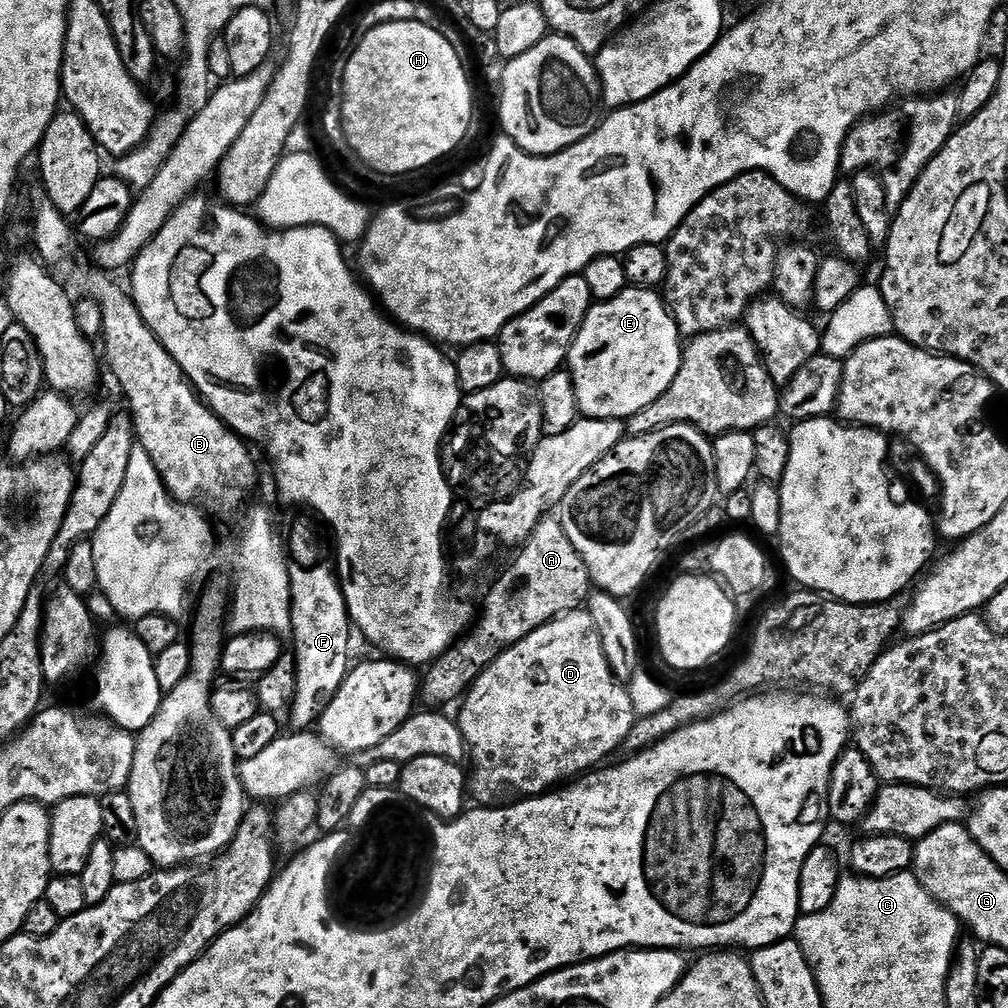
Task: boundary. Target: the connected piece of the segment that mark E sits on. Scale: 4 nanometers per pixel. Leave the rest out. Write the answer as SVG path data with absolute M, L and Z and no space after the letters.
M629 286L614 298L593 303L570 346L566 361L566 370L574 382L574 394L578 396L580 416L589 420L622 421L637 416L668 393L668 387L680 369L681 359L680 327L674 322L659 291Z

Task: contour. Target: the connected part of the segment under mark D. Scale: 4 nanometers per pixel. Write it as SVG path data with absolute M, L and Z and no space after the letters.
M586 610L578 612L567 612L565 616L559 616L552 620L546 626L534 630L526 638L519 640L514 646L505 648L500 653L499 658L494 663L489 664L484 672L472 683L466 695L463 697L464 705L460 708L458 723L460 733L464 739L466 749L467 763L472 763L472 769L469 767L466 772L466 788L476 799L475 803L480 806L492 806L503 796L512 796L520 798L531 798L533 796L545 795L549 790L579 777L581 774L587 774L597 766L605 763L604 756L612 756L618 753L624 747L624 739L630 734L630 730L637 722L637 714L634 706L631 704L631 694L625 685L617 680L616 675L610 670L610 662L606 662L606 650L602 650L602 638L594 626L594 618Z

